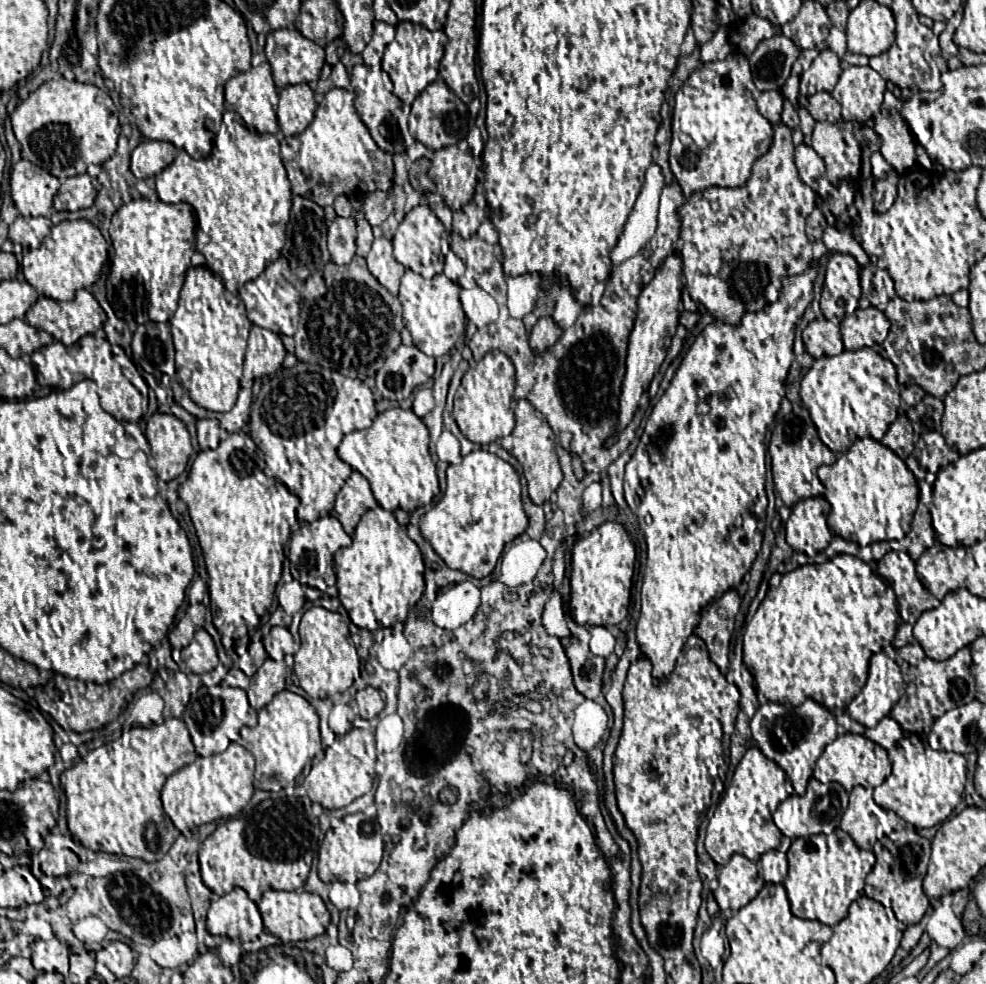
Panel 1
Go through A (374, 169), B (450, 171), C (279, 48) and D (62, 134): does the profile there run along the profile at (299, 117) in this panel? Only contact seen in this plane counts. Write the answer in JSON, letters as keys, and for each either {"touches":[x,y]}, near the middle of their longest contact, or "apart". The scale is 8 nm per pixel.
{"A":{"touches":[307,127]},"B":"apart","C":{"touches":[295,84]},"D":"apart"}

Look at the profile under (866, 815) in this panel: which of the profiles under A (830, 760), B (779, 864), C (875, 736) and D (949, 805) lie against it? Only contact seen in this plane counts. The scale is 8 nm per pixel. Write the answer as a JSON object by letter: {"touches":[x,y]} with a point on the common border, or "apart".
{"A":{"touches":[860,785]},"B":"apart","C":"apart","D":{"touches":[872,813]}}

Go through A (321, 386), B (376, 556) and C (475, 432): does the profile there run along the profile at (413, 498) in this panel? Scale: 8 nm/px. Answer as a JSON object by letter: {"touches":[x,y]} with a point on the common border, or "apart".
{"A":{"touches":[344,436]},"B":{"touches":[384,508]},"C":"apart"}

